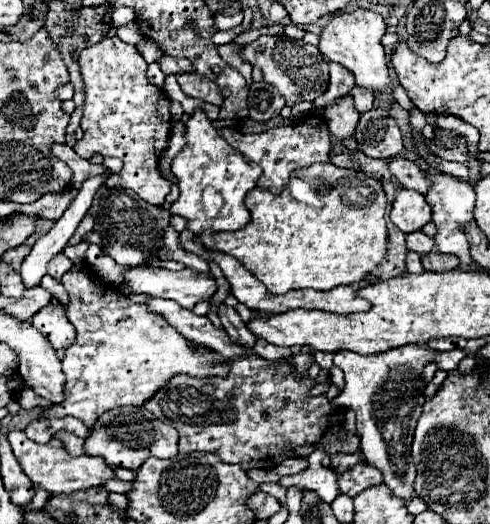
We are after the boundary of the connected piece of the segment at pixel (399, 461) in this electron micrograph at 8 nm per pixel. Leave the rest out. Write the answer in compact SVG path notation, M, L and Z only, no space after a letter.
M407 344L381 354L355 354L355 352L337 352L335 366L345 372L345 390L330 402L332 405L353 408L357 414L357 430L361 436L361 450L365 460L383 474L383 482L389 490L401 498L405 504L415 498L415 466L411 458L411 440L421 406L425 402L423 390L423 368L429 362L437 362L441 370L455 370L459 360L467 356L465 350L435 352L427 346Z

